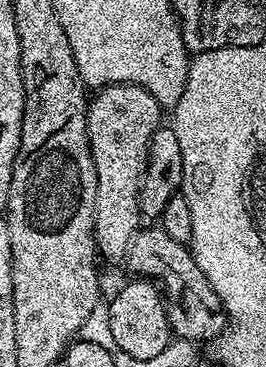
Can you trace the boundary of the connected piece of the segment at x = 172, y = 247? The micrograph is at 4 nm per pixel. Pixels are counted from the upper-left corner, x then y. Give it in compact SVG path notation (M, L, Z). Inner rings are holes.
M142 227L129 244L127 265L129 264L134 277L152 280L159 285L174 337L194 342L212 342L227 327L225 309L222 308L219 294L215 294L211 282L207 282L207 274L199 270L192 251L182 244L161 228Z

